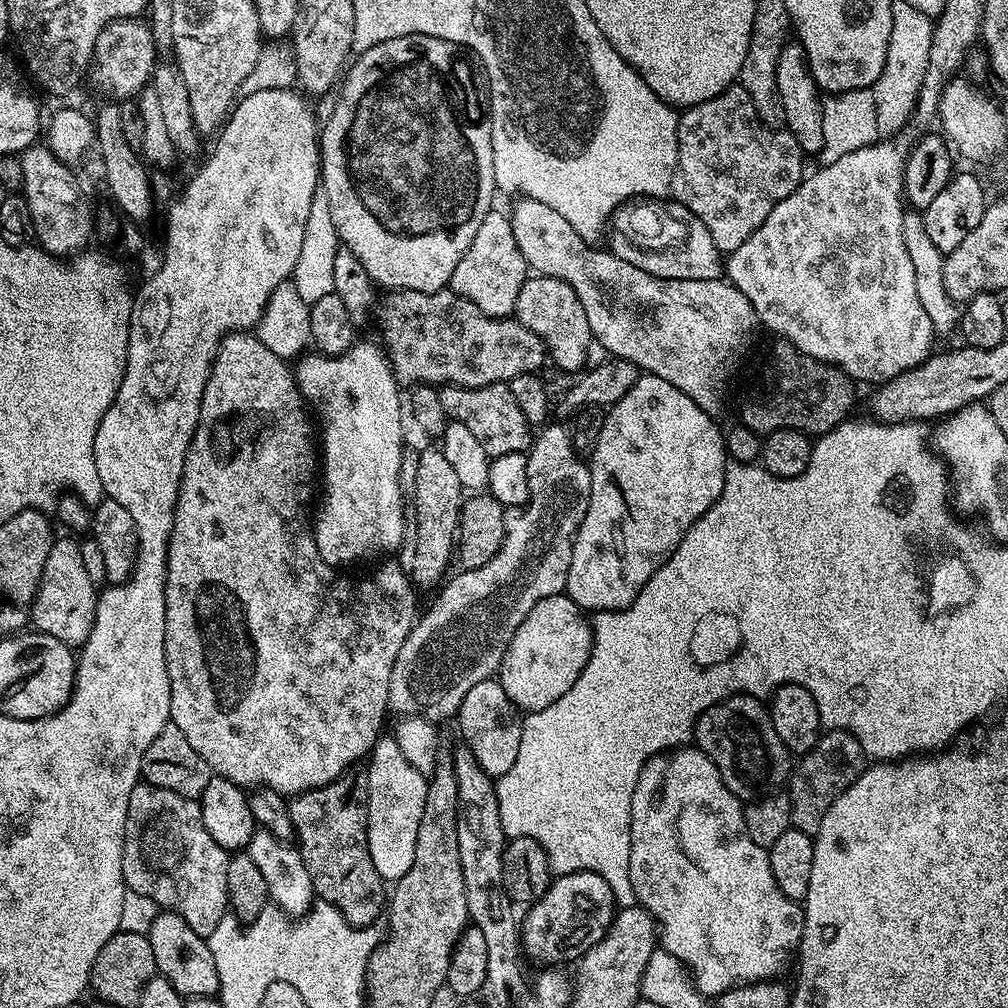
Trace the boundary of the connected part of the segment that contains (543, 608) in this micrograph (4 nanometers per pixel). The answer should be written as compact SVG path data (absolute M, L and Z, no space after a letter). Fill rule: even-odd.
M566 594L547 596L526 614L522 626L514 630L514 638L510 638L510 646L500 663L498 679L502 690L515 704L521 713L541 712L546 706L558 702L574 682L578 682L578 674L586 666L592 649L592 626L589 617Z

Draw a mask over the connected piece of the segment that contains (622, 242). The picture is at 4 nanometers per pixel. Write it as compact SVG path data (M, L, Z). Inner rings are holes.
M649 197L625 200L608 224L609 251L654 277L672 281L712 281L724 272L724 256L709 228L693 211L680 203Z

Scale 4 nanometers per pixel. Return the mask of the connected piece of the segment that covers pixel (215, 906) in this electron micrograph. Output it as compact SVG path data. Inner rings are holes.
M143 782L134 786L130 794L130 806L126 810L126 830L122 846L122 874L127 891L146 894L154 898L157 906L171 910L182 917L194 930L194 934L207 937L214 934L218 922L229 911L228 906L228 861L229 853L214 838L202 822L202 810L196 800L162 790Z

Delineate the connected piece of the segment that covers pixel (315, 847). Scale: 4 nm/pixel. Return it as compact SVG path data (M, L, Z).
M349 770L321 788L293 795L288 808L315 895L323 903L333 904L350 926L366 928L375 925L380 912L382 916L385 911L386 882L374 870L368 849L368 778L363 771L356 771Z

